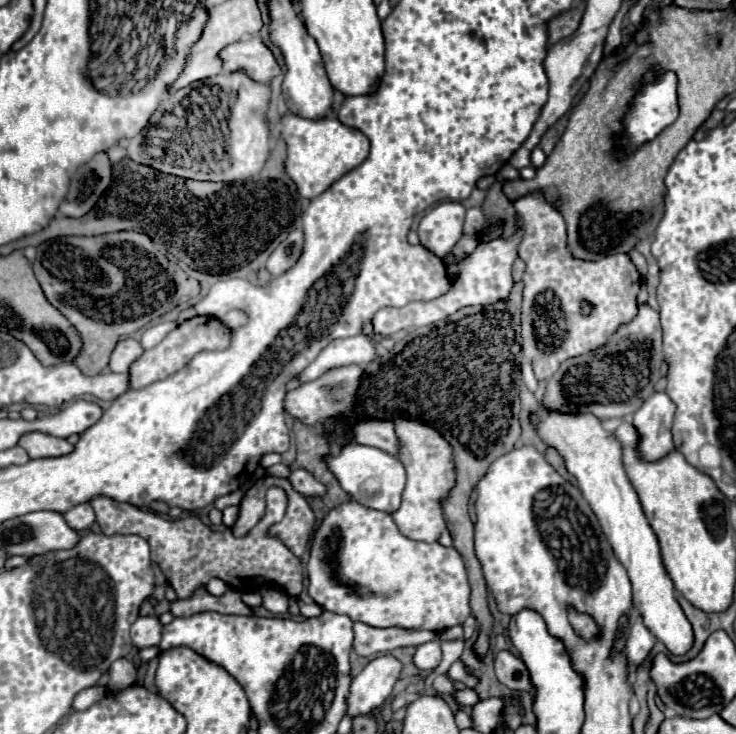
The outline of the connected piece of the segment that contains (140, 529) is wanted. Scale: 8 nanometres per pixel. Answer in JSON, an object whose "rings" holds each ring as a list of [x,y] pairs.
{"rings":[[[269,487],[265,495],[267,507],[263,519],[255,525],[255,529],[241,537],[235,537],[231,529],[213,531],[207,525],[203,525],[197,517],[185,517],[177,521],[161,519],[157,513],[143,511],[129,503],[119,503],[109,497],[95,497],[87,501],[97,517],[97,523],[105,535],[113,533],[133,533],[139,537],[145,537],[151,547],[151,561],[159,565],[163,563],[163,575],[171,581],[173,589],[177,591],[177,597],[185,599],[191,597],[193,591],[201,585],[207,585],[211,577],[223,579],[229,587],[241,591],[259,591],[267,587],[269,583],[275,583],[277,587],[283,587],[291,595],[299,595],[303,589],[303,567],[299,557],[295,557],[283,541],[277,537],[267,537],[267,529],[271,523],[279,523],[285,509],[287,509],[287,495],[281,487]]]}

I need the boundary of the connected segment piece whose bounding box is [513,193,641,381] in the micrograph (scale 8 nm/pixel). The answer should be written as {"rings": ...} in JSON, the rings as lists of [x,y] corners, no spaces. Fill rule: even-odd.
{"rings":[[[531,193],[515,201],[513,211],[523,219],[523,237],[519,245],[519,257],[516,259],[516,267],[521,267],[521,280],[525,283],[523,289],[523,309],[521,309],[521,349],[523,355],[531,361],[535,377],[539,381],[547,381],[553,377],[553,373],[559,369],[559,365],[571,357],[585,355],[593,349],[599,349],[605,345],[605,341],[621,327],[633,321],[637,315],[637,293],[641,287],[641,275],[637,273],[635,265],[625,253],[609,255],[599,261],[579,261],[567,251],[565,243],[565,223],[563,217],[545,201],[541,193]],[[587,299],[593,305],[591,315],[583,317],[579,313],[579,301]]]}

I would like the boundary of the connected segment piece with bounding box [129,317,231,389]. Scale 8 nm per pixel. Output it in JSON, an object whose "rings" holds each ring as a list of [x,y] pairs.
{"rings":[[[193,317],[185,323],[181,323],[179,327],[175,327],[159,345],[155,345],[153,349],[147,349],[133,365],[131,365],[131,387],[133,389],[141,389],[147,387],[159,379],[167,379],[169,375],[177,373],[179,369],[183,369],[191,357],[195,357],[201,351],[213,351],[213,349],[225,349],[229,345],[231,339],[231,331],[219,323],[215,317]]]}

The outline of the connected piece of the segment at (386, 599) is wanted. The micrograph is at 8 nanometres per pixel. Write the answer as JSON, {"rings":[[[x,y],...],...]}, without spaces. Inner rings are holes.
{"rings":[[[353,499],[333,507],[321,521],[319,529],[315,531],[311,541],[311,559],[307,563],[307,579],[309,579],[307,593],[317,605],[339,615],[349,615],[351,621],[363,621],[371,627],[445,631],[449,627],[463,625],[463,621],[471,613],[467,573],[461,555],[457,553],[455,547],[443,547],[439,541],[433,543],[413,541],[397,529],[389,513],[365,507]],[[331,535],[341,537],[339,553],[337,553],[337,537],[329,541],[329,549],[325,551],[325,541]],[[321,553],[325,553],[327,559],[333,559],[337,555],[337,573],[333,573],[333,565],[329,565],[325,557],[321,557]]]}

